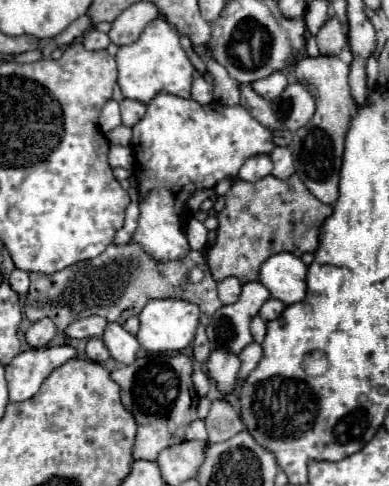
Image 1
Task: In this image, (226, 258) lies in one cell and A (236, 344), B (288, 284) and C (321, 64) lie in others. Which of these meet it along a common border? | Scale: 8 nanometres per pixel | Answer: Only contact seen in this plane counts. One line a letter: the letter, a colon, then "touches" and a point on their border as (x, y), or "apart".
A: touches (249, 281)
B: touches (273, 255)
C: touches (311, 191)

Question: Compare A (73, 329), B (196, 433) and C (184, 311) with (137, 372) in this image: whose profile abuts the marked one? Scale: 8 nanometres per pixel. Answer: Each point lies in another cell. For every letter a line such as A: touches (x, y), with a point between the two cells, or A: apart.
A: apart
B: touches (187, 427)
C: touches (162, 351)

